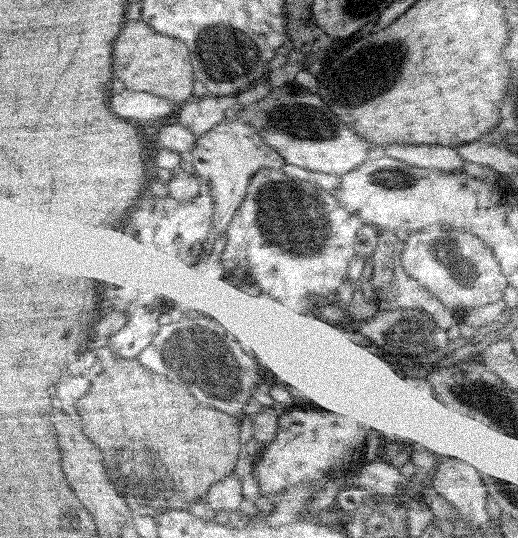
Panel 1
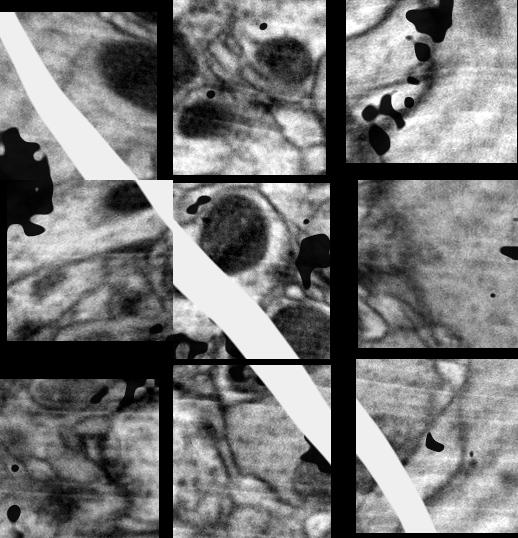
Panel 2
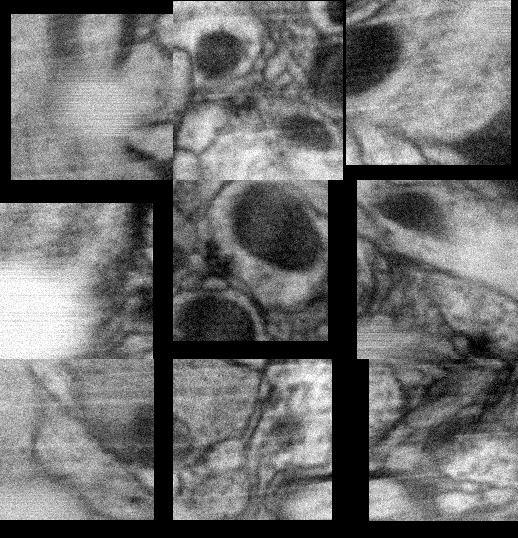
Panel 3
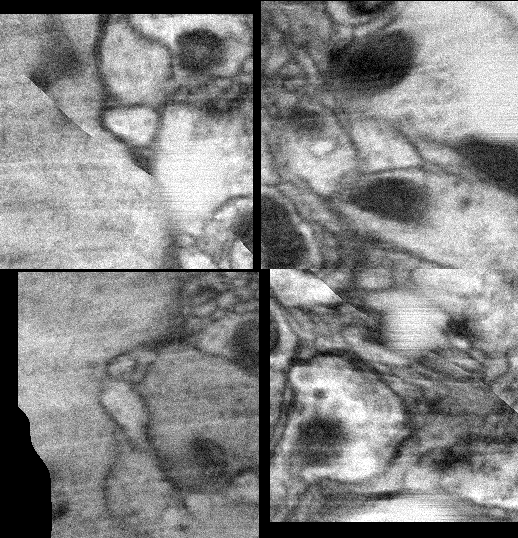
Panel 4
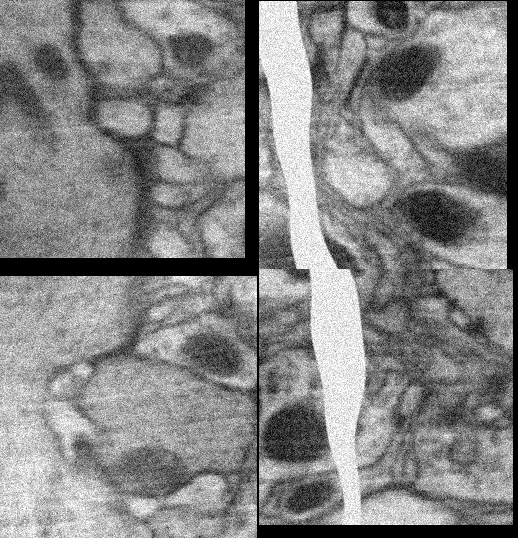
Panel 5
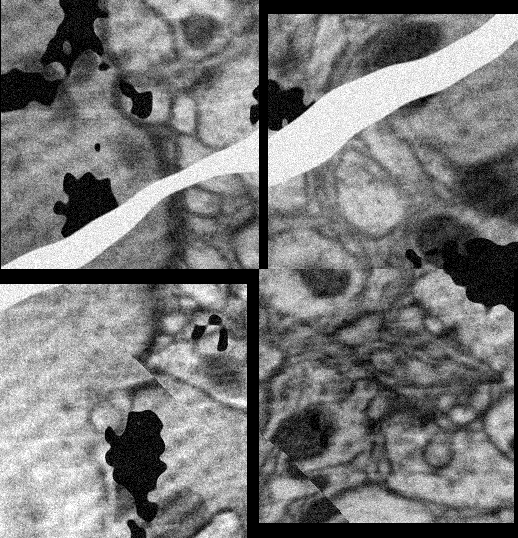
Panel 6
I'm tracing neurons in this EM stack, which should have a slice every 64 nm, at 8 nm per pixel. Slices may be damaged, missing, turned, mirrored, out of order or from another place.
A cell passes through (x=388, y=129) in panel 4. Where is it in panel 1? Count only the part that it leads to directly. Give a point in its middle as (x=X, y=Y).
(x=443, y=157)

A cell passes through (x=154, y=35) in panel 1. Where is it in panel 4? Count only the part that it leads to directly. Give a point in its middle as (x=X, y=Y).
(x=138, y=71)

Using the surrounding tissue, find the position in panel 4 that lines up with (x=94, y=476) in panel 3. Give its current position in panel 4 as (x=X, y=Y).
(x=155, y=509)

